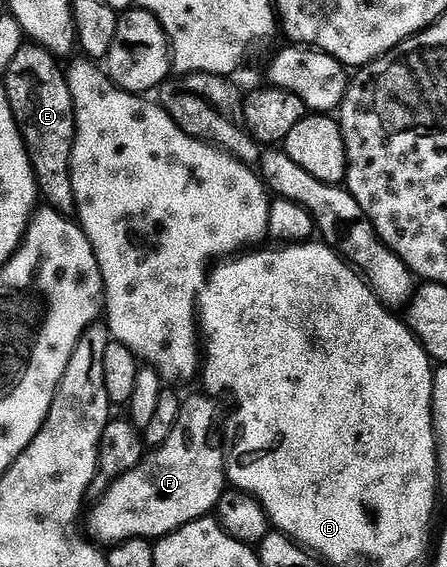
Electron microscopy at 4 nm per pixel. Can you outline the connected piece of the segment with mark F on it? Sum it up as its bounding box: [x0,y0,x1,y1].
[90,446,228,545]

